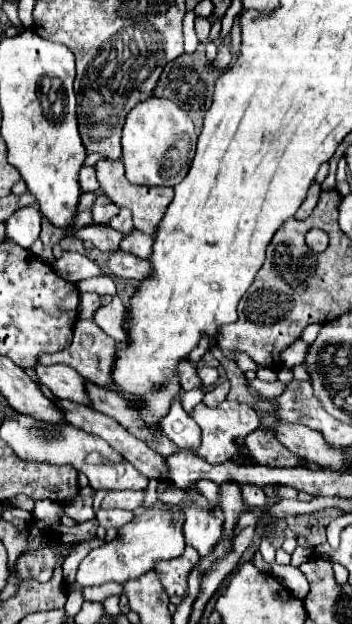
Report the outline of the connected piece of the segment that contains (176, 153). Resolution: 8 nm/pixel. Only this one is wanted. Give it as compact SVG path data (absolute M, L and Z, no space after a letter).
M150 97L146 103L138 103L130 111L122 131L122 163L126 167L126 179L134 185L178 185L192 163L196 151L196 127L188 113L168 99Z

